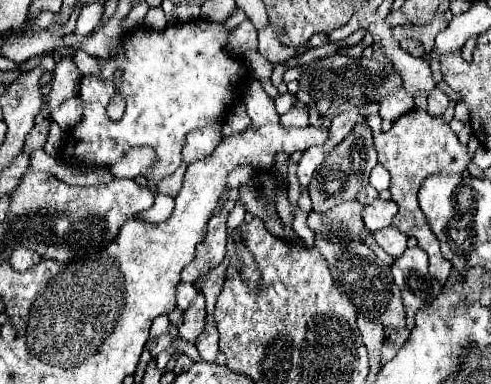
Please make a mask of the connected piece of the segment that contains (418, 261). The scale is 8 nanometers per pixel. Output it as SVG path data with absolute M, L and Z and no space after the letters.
M407 248L405 254L393 262L391 274L403 294L403 304L407 310L407 330L413 330L417 310L427 306L427 302L431 302L435 294L441 294L443 286L429 276L427 254L423 254L421 248Z

